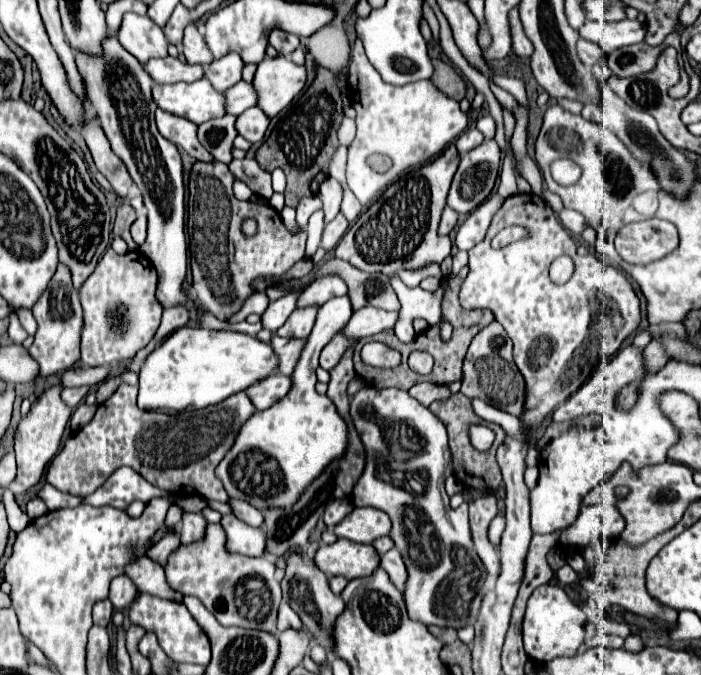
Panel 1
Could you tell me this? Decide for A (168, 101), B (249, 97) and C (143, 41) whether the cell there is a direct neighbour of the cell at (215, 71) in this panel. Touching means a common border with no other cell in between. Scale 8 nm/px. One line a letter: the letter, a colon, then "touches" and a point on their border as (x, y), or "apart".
A: touches (212, 85)
B: touches (232, 87)
C: apart

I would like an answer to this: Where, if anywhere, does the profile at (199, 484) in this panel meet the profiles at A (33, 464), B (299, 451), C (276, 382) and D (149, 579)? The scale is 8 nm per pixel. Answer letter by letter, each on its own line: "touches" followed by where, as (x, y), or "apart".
A: touches (55, 454)
B: touches (227, 454)
C: touches (251, 400)
D: apart

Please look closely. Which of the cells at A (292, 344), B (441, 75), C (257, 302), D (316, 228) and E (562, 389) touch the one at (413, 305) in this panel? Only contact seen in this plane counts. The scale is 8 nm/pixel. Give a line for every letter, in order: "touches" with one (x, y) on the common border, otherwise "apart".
A: apart
B: apart
C: apart
D: apart
E: touches (468, 258)

